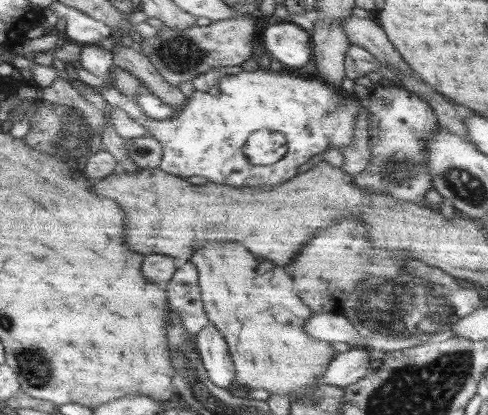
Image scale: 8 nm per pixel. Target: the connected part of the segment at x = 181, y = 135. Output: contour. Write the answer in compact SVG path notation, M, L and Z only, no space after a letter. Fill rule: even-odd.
M77 69L79 80L97 87L104 99L120 107L148 127L151 136L162 143L165 159L161 169L182 178L203 176L210 182L231 187L276 187L296 177L296 169L310 157L330 147L338 150L353 141L358 117L358 103L353 95L342 97L322 79L294 77L286 73L245 71L220 79L220 93L214 96L195 90L187 97L180 117L150 119L135 97L124 95L118 88L107 87L105 78ZM259 129L281 132L287 142L287 153L271 165L252 165L243 153L248 137Z

